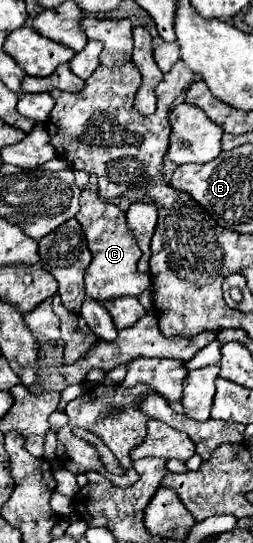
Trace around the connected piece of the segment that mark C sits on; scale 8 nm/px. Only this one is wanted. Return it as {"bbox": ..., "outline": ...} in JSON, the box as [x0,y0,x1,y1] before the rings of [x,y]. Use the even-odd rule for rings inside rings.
{"bbox":[75,176,151,302],"outline":[[[91,176],[89,188],[81,192],[79,204],[81,204],[81,210],[75,218],[81,224],[89,250],[93,254],[93,260],[85,272],[85,294],[97,302],[105,302],[111,298],[119,298],[119,296],[139,296],[143,290],[151,286],[151,280],[149,276],[141,274],[137,268],[141,250],[135,244],[133,234],[129,232],[125,224],[125,212],[119,206],[99,200],[95,176]]]}

